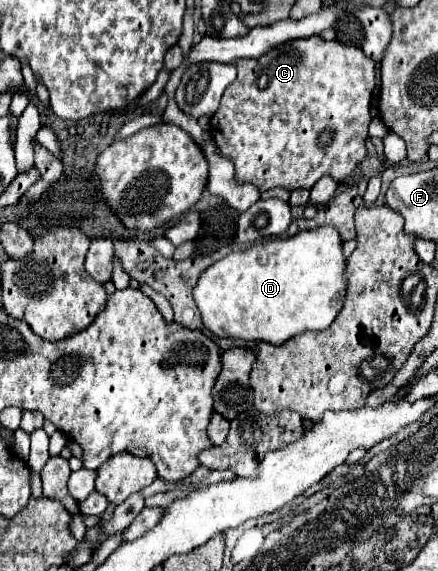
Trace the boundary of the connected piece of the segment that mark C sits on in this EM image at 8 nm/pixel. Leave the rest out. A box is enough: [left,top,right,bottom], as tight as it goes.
[210,36,376,192]

